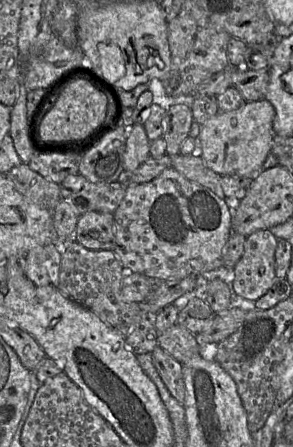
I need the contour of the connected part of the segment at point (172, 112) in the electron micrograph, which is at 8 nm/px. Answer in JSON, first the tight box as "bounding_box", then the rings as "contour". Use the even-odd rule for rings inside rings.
{"bounding_box":[162,104,193,157],"contour":[[[174,104],[166,110],[162,135],[166,143],[166,155],[172,157],[179,153],[193,121],[192,111],[186,104]]]}

